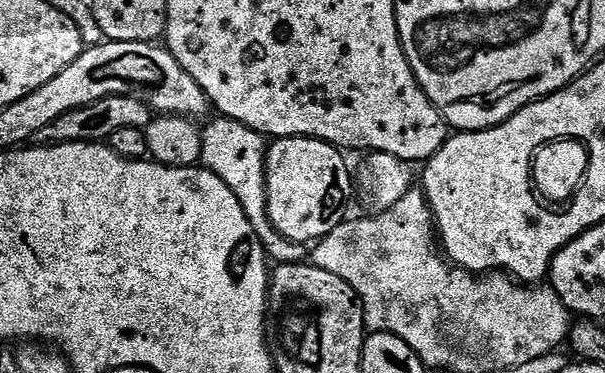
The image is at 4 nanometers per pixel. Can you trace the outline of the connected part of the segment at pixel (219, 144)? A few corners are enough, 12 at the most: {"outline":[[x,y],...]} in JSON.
{"outline":[[231,118],[202,130],[201,165],[240,200],[275,263],[303,261],[268,216],[267,139]]}

